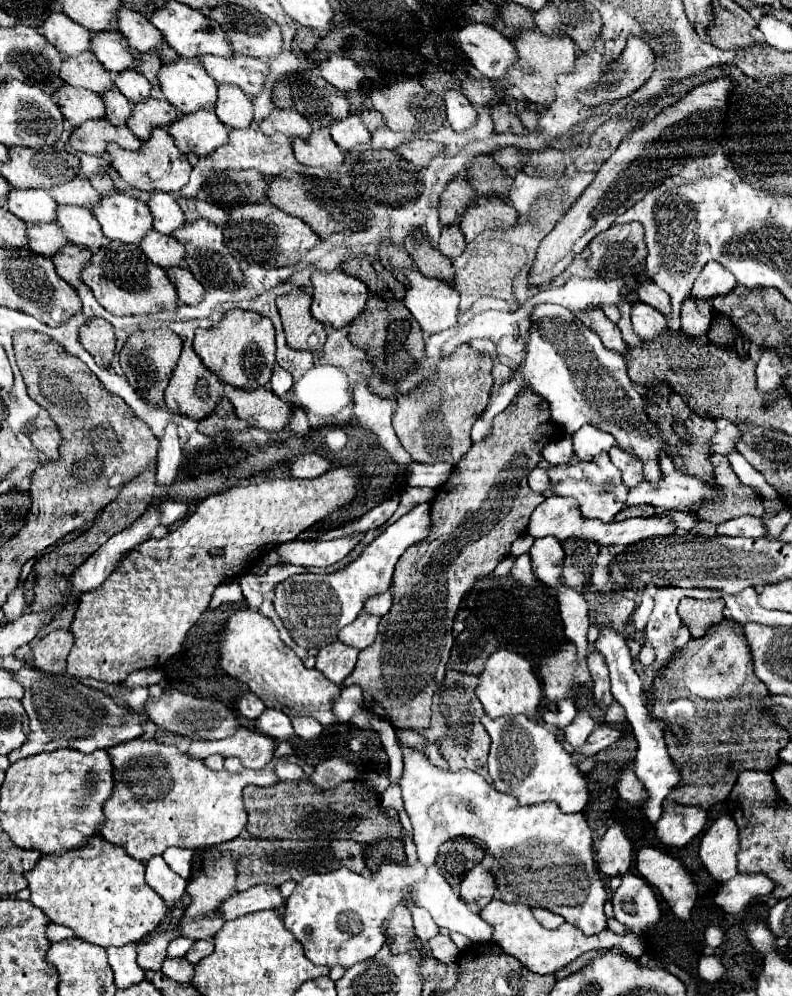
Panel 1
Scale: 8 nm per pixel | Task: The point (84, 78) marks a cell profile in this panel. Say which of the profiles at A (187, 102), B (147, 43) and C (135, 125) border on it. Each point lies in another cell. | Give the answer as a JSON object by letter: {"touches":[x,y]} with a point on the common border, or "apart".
{"A":"apart","B":"apart","C":"apart"}

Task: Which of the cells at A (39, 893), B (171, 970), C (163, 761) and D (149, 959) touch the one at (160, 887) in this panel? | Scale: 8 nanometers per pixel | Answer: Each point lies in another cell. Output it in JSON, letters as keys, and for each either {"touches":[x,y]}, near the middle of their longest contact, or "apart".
{"A":{"touches":[153,889]},"B":"apart","C":{"touches":[153,857]},"D":"apart"}

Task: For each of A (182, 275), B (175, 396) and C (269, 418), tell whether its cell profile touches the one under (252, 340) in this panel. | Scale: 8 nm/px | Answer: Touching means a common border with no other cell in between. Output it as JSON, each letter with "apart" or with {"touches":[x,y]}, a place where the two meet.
{"A":"apart","B":{"touches":[206,365]},"C":{"touches":[246,388]}}

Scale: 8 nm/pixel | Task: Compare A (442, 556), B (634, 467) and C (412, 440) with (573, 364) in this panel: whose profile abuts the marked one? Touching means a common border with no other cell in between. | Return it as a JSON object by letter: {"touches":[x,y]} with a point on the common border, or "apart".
{"A":{"touches":[506,408]},"B":{"touches":[629,450]},"C":{"touches":[478,418]}}

